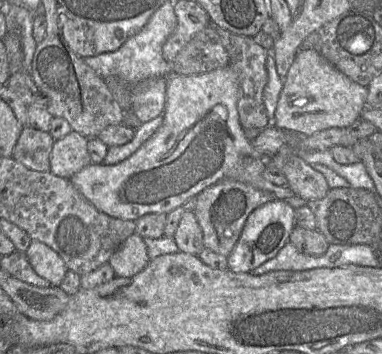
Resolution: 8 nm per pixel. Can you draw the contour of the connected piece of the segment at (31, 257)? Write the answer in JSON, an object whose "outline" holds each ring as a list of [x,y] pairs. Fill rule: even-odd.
{"outline":[[[32,239],[25,255],[40,277],[46,279],[51,286],[60,285],[68,268],[56,251],[45,243]]]}

